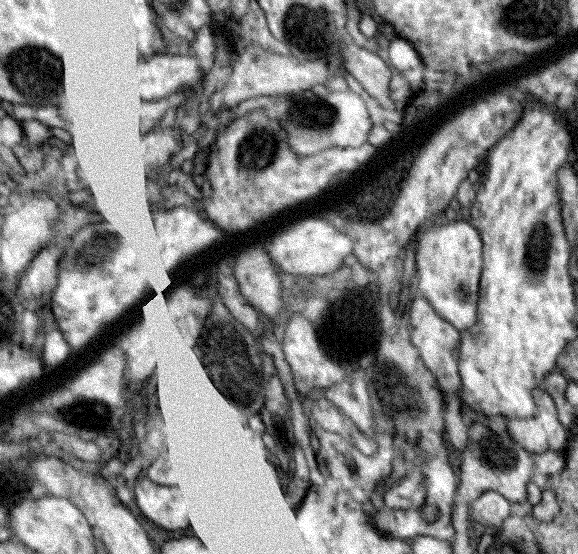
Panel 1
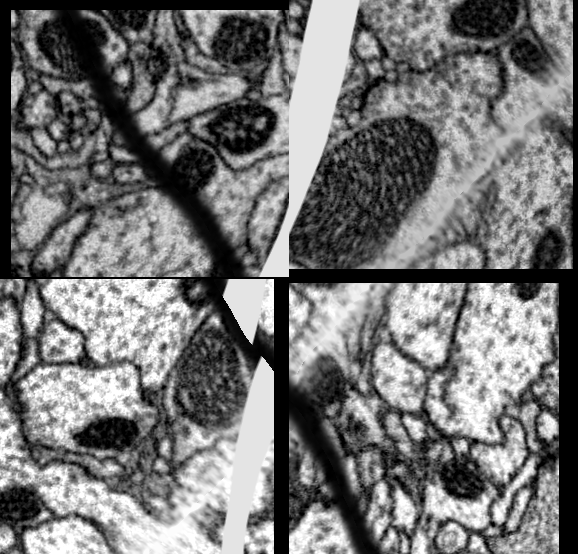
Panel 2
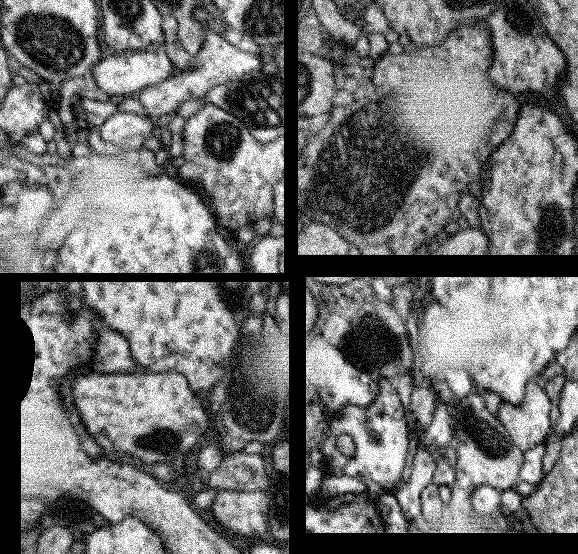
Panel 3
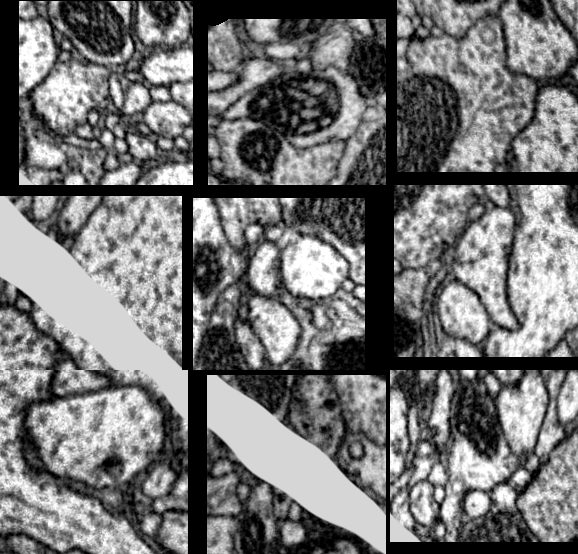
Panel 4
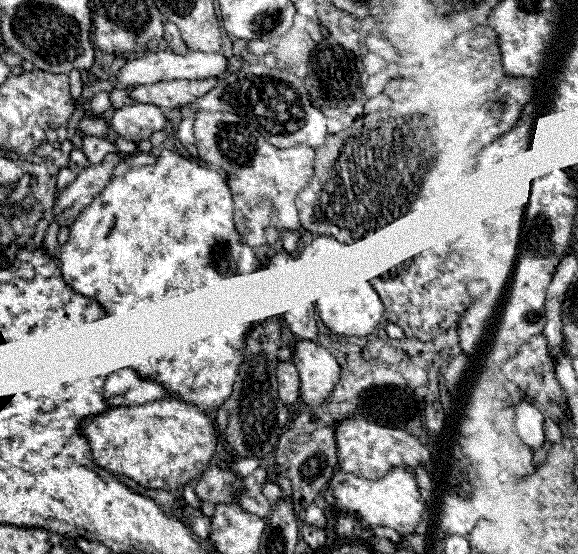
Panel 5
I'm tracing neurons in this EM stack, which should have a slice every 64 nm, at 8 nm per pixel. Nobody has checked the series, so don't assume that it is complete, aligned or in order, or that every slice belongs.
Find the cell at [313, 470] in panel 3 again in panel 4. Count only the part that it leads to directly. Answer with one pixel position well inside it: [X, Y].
[293, 535]

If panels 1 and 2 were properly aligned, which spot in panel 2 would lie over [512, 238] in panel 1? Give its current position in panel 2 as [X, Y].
[520, 254]

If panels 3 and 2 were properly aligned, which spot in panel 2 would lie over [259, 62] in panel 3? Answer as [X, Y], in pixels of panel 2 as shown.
[231, 87]

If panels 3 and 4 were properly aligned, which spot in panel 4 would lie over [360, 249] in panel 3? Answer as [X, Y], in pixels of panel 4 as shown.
[349, 264]

